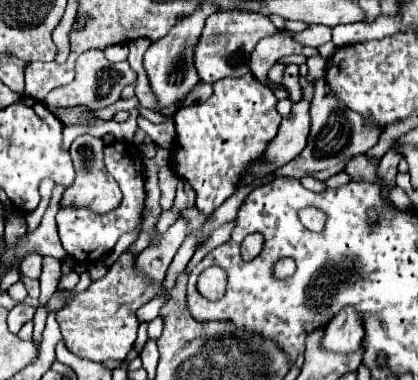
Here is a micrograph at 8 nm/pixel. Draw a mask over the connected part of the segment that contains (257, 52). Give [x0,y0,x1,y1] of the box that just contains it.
[249,35,319,89]

